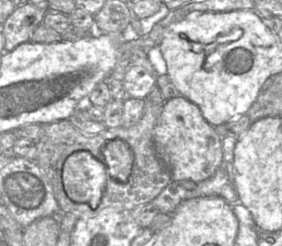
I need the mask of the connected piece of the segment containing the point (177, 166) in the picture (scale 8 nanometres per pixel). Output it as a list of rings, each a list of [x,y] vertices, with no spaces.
[[[182,95],[164,101],[153,130],[153,142],[158,156],[172,175],[172,181],[204,181],[216,172],[223,160],[221,137],[204,119],[197,105]]]

